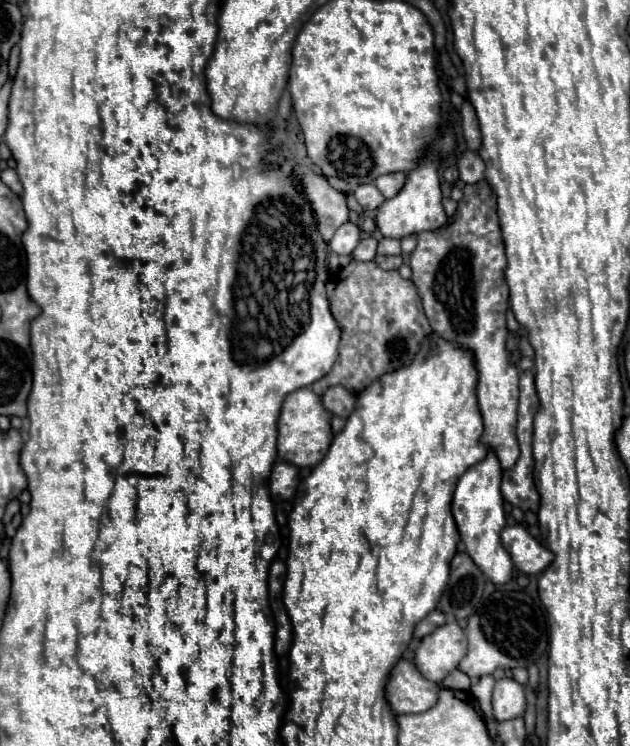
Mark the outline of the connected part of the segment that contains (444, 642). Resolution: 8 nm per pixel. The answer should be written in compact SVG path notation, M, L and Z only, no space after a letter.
M451 621L421 639L421 645L413 653L413 665L427 681L441 683L449 671L457 669L459 659L463 659L465 653L465 631L457 625L457 621Z

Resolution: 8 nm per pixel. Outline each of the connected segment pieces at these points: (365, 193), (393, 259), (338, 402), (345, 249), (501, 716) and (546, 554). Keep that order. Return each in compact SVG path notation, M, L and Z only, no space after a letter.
M373 183L359 185L353 195L355 195L355 199L359 201L359 205L361 205L365 211L375 211L375 209L385 201L385 197L381 195L381 191L379 191Z
M375 255L373 259L381 269L399 269L399 265L403 263L401 255Z
M333 385L329 387L323 395L321 395L323 407L339 417L347 417L351 413L351 407L355 407L355 395L349 393L345 387L341 385Z
M347 221L347 223L343 223L343 225L335 231L333 239L329 241L329 247L331 247L331 251L337 253L337 255L349 255L349 253L357 247L359 239L361 239L359 225Z
M503 677L493 687L493 715L497 721L509 721L525 713L523 685Z
M520 523L507 525L501 531L501 543L509 551L515 567L527 575L543 573L553 555L535 537L531 537L525 526Z

